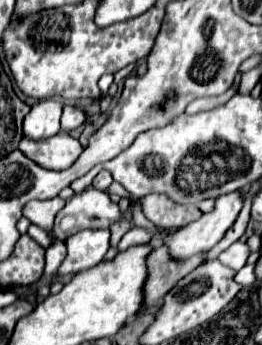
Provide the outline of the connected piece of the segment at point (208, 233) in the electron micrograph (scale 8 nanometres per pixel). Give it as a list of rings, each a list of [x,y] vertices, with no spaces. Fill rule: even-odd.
[[[239,191],[229,193],[229,195],[221,195],[221,197],[217,197],[215,209],[213,209],[211,213],[203,213],[197,221],[193,221],[193,223],[189,223],[189,225],[185,225],[185,227],[181,227],[181,229],[177,229],[177,231],[171,231],[171,233],[161,231],[160,233],[156,226],[143,215],[137,198],[129,195],[129,202],[130,205],[133,205],[134,224],[146,228],[152,233],[153,237],[160,238],[161,241],[165,243],[165,247],[169,249],[169,255],[171,255],[175,261],[185,261],[185,259],[189,259],[189,257],[193,257],[193,255],[199,255],[199,253],[207,251],[207,249],[215,247],[215,245],[223,239],[223,235],[227,233],[227,229],[235,223],[237,215],[239,215],[239,211],[241,211],[241,205],[243,205]]]

